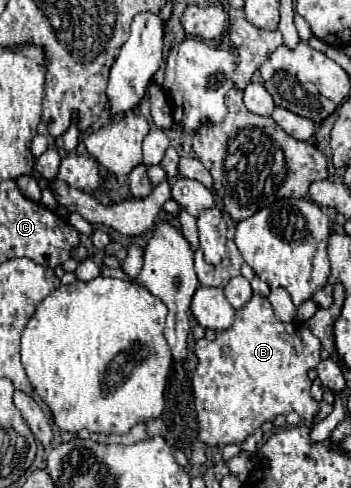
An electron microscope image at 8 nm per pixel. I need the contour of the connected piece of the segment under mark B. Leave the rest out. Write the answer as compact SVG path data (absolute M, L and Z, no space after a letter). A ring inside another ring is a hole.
M254 295L248 305L236 311L236 321L230 329L216 335L214 341L202 337L196 341L194 353L198 367L192 373L194 409L198 415L198 439L208 447L222 447L228 443L242 443L262 423L272 421L280 413L296 411L304 421L312 421L318 413L318 403L310 397L308 371L314 369L320 359L322 343L304 323L282 323L274 317L272 305L266 297Z

